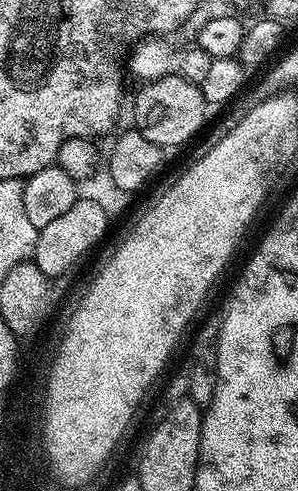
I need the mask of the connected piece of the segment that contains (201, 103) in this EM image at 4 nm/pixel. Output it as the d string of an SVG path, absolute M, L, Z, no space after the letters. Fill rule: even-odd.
M166 73L160 79L146 82L133 103L133 115L137 118L136 130L155 141L163 149L181 147L188 139L196 140L202 134L207 104L200 86L179 75ZM201 131L201 132L200 132ZM198 134L198 135L197 135ZM197 135L197 136L196 136Z

